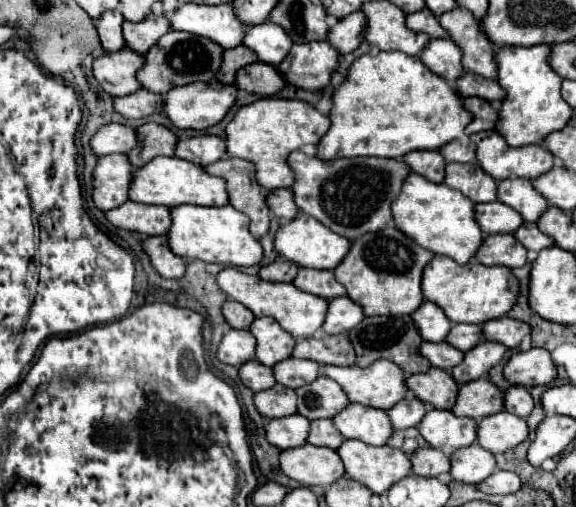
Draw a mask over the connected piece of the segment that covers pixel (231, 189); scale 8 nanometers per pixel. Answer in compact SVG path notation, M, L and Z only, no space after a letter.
M226 157L204 167L204 171L216 177L224 177L228 185L228 203L250 217L250 233L256 239L266 235L270 227L266 191L256 183L252 173L244 171L244 163L240 163L240 159Z

